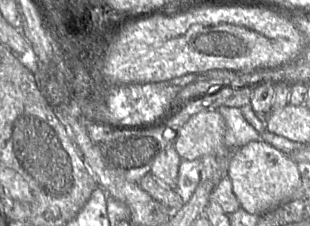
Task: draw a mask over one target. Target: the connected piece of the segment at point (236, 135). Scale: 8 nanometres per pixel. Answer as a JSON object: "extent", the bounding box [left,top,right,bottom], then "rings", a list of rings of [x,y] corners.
{"extent":[217,106,261,150],"rings":[[[221,106],[217,111],[226,123],[224,144],[230,150],[236,150],[251,141],[261,139],[261,134],[244,118],[240,108]]]}

